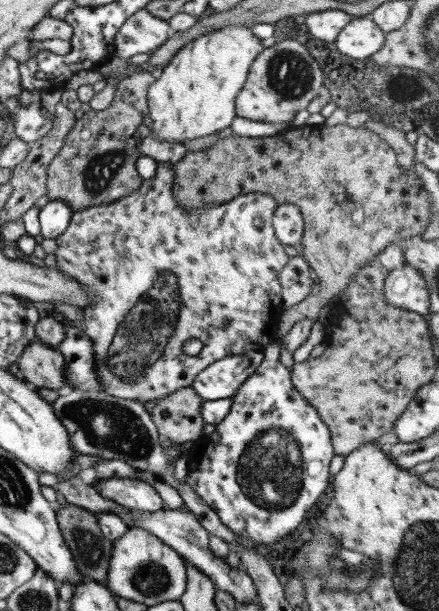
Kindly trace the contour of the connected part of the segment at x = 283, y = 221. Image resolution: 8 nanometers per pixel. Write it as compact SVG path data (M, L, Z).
M278 203L273 211L272 225L279 243L300 248L304 233L304 219L298 206L291 203Z

